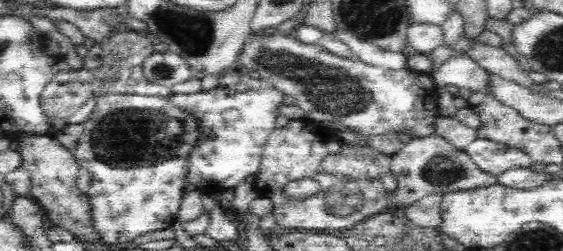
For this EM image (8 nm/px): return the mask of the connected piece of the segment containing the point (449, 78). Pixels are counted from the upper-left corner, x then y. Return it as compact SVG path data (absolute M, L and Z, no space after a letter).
M458 55L442 63L442 67L432 75L436 87L442 91L446 85L456 85L460 89L468 89L470 93L484 91L492 95L490 91L490 77L474 59L466 55Z

